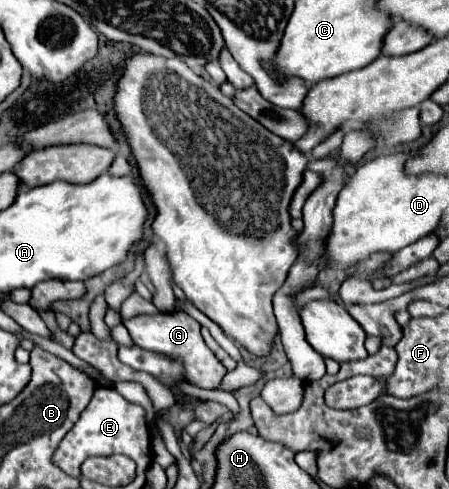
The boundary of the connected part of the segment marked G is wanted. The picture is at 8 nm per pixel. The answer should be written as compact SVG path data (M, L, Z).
M173 312L173 314L155 314L155 316L133 316L123 322L123 326L129 330L133 342L145 350L161 352L171 358L177 358L183 364L185 376L191 384L199 388L219 388L223 376L227 374L225 366L215 358L215 354L207 348L203 336L201 336L201 326L195 322L189 314L185 312Z

